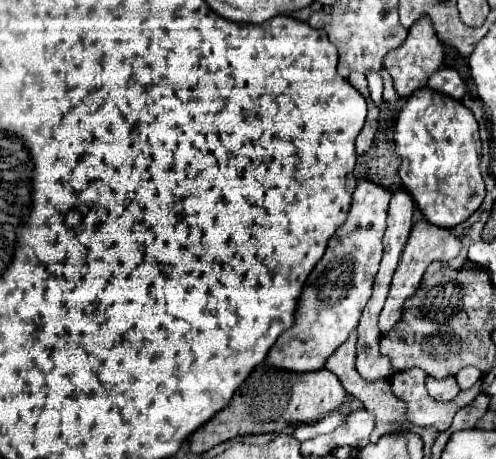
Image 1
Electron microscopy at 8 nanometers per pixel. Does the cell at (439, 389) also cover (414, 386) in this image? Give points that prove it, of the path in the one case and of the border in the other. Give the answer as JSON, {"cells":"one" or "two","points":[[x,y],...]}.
{"cells":"two","points":[[427,376],[425,387],[428,394],[434,400],[449,402],[461,391]]}

